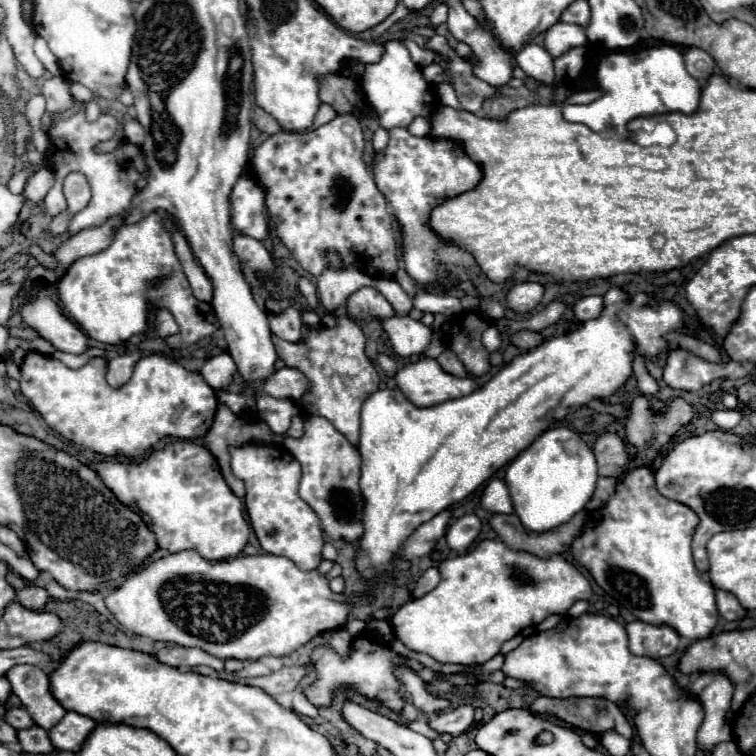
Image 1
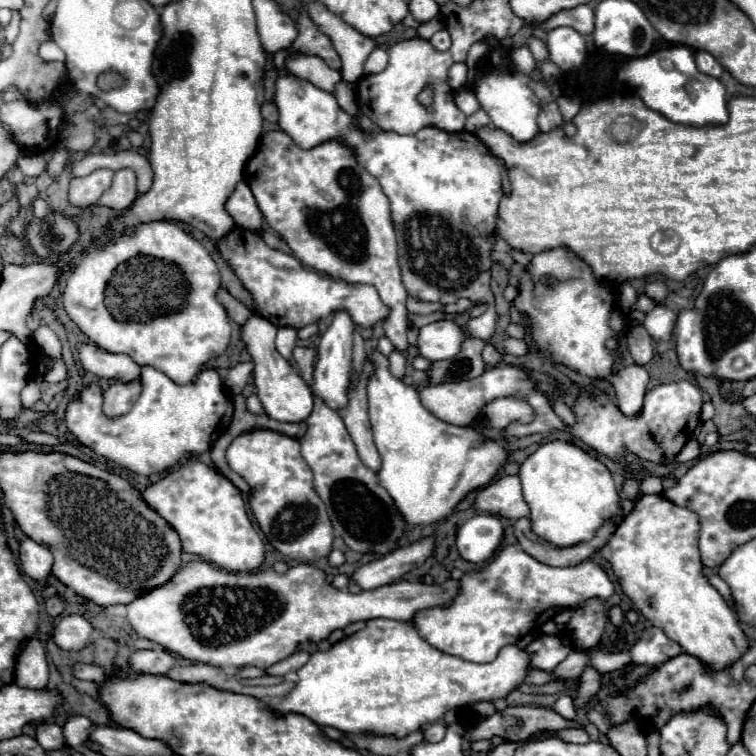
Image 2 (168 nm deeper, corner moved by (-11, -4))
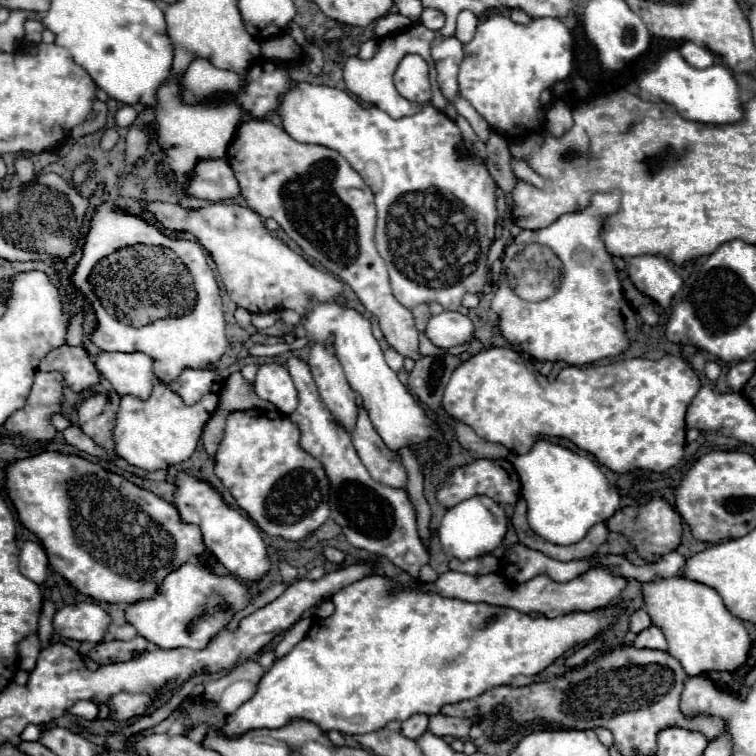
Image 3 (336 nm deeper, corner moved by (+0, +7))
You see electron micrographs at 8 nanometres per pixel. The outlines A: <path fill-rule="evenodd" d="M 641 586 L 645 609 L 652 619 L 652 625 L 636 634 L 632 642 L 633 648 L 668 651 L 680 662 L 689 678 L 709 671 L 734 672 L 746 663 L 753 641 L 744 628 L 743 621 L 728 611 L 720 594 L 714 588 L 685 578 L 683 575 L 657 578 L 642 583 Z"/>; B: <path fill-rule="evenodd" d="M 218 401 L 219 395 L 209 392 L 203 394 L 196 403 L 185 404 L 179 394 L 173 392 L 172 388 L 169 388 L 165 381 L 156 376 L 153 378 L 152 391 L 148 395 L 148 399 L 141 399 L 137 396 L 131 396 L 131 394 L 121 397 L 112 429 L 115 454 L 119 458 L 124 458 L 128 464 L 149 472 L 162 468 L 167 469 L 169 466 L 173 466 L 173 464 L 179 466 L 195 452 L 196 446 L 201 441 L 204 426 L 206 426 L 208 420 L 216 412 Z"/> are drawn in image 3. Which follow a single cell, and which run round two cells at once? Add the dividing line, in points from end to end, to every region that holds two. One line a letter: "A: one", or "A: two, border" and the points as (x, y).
A: two, border (652, 625), (654, 624), (663, 634), (667, 643), (667, 650)
B: one

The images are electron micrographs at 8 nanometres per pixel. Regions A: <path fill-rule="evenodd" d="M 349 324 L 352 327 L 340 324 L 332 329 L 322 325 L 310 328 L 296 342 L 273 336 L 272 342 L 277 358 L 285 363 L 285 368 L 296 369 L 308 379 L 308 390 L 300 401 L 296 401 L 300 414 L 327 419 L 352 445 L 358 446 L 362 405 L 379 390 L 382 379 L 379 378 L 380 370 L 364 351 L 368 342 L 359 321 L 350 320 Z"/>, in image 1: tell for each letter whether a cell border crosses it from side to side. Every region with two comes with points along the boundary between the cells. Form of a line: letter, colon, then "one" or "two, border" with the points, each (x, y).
A: one

